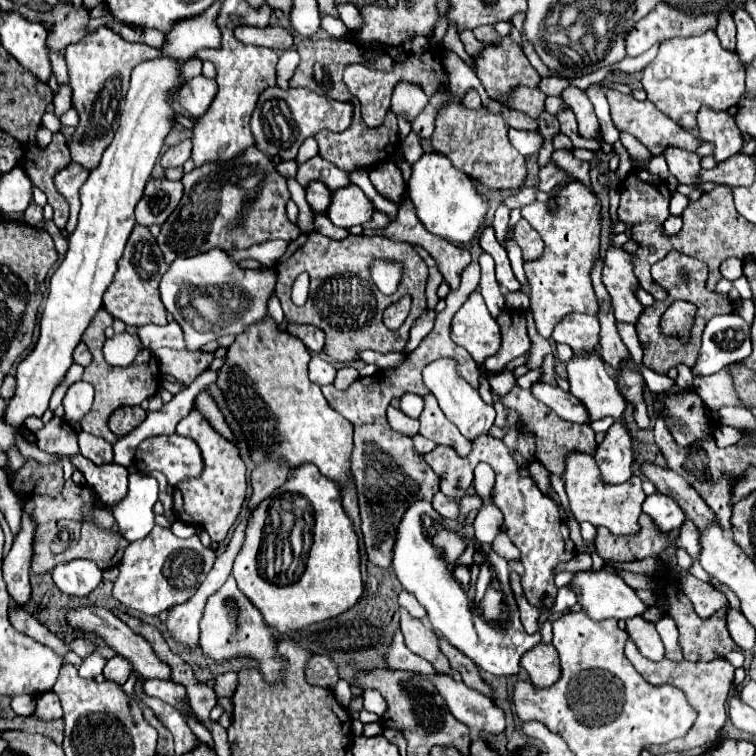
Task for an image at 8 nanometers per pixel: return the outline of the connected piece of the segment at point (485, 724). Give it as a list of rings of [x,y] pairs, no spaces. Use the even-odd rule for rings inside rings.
[[[437,674],[429,680],[437,692],[441,692],[453,716],[467,724],[471,730],[500,734],[506,729],[505,712],[485,694],[467,688],[463,682],[453,680],[449,674]]]

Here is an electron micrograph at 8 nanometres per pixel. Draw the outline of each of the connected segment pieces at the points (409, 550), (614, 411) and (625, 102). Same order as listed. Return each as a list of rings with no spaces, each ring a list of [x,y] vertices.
[[[425,500],[411,502],[397,526],[397,536],[391,552],[391,568],[395,570],[403,588],[411,592],[419,600],[419,604],[427,610],[429,622],[437,634],[441,634],[449,644],[453,644],[465,656],[469,656],[485,672],[491,672],[495,676],[517,674],[521,668],[519,658],[527,650],[531,650],[533,644],[541,640],[541,636],[529,636],[519,622],[519,610],[510,587],[511,571],[507,560],[491,551],[491,544],[483,544],[484,549],[487,550],[485,556],[492,570],[495,571],[505,595],[504,604],[509,608],[509,618],[505,622],[489,622],[483,618],[483,614],[477,612],[475,604],[467,598],[461,584],[453,578],[453,572],[449,570],[449,564],[443,558],[443,552],[433,546],[437,524],[443,524],[443,518],[431,508],[429,502]]]
[[[573,356],[567,362],[569,372],[569,392],[585,404],[589,412],[589,422],[603,416],[615,420],[621,418],[627,402],[619,394],[615,380],[607,374],[601,356]]]
[[[603,86],[603,92],[609,100],[611,120],[613,120],[615,128],[619,132],[633,134],[651,154],[661,154],[667,146],[677,146],[677,148],[685,148],[685,150],[691,150],[691,152],[699,146],[701,140],[697,136],[693,136],[689,130],[683,130],[681,126],[677,126],[671,118],[667,118],[663,112],[659,112],[653,102],[649,102],[649,100],[639,102],[633,96],[625,96],[625,94],[621,94],[613,88],[605,88],[605,86]]]

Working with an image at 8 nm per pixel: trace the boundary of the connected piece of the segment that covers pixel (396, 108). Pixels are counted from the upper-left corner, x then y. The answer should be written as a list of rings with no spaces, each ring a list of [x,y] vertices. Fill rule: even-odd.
[[[402,81],[393,90],[393,104],[391,110],[395,114],[407,114],[409,120],[413,120],[428,103],[428,97],[421,87],[416,84]]]

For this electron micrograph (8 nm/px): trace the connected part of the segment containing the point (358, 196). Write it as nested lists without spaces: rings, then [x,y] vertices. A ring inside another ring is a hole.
[[[345,186],[333,192],[331,206],[327,210],[327,216],[333,220],[333,224],[341,228],[361,226],[371,220],[375,212],[375,206],[367,196],[363,196],[363,190],[357,186]]]

